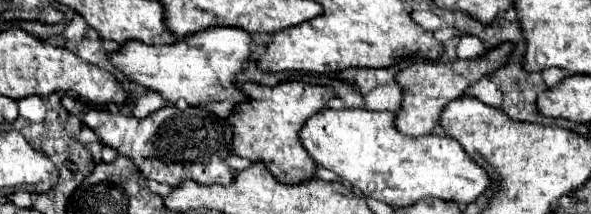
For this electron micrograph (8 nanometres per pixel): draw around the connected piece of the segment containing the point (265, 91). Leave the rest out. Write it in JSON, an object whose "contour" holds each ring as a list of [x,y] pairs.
{"contour":[[[296,80],[282,82],[274,88],[254,82],[238,82],[236,86],[244,90],[246,102],[236,104],[232,114],[226,118],[226,122],[232,124],[232,152],[250,162],[264,162],[272,176],[284,184],[300,184],[304,178],[312,178],[316,164],[302,148],[298,132],[312,114],[326,108],[326,102],[334,96],[332,90]]]}

